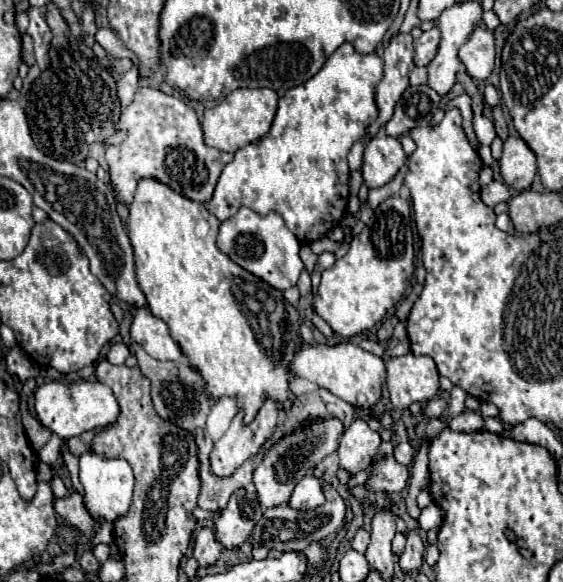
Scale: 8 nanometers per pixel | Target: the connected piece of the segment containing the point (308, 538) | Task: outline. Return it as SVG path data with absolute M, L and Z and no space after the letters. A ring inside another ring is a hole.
M322 483L326 501L324 505L310 509L310 511L296 511L290 505L276 505L272 509L264 509L262 519L254 525L250 533L250 545L264 545L276 551L296 551L296 549L306 549L314 541L322 541L324 537L336 533L342 527L344 515L346 515L346 505L344 499L338 495L338 491L330 483Z

